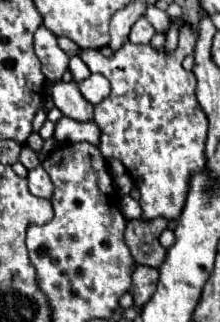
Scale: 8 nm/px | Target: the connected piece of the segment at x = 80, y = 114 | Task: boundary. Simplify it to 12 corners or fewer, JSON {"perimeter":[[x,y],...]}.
{"perimeter":[[76,83],[48,85],[54,105],[70,119],[92,121],[90,105]]}

